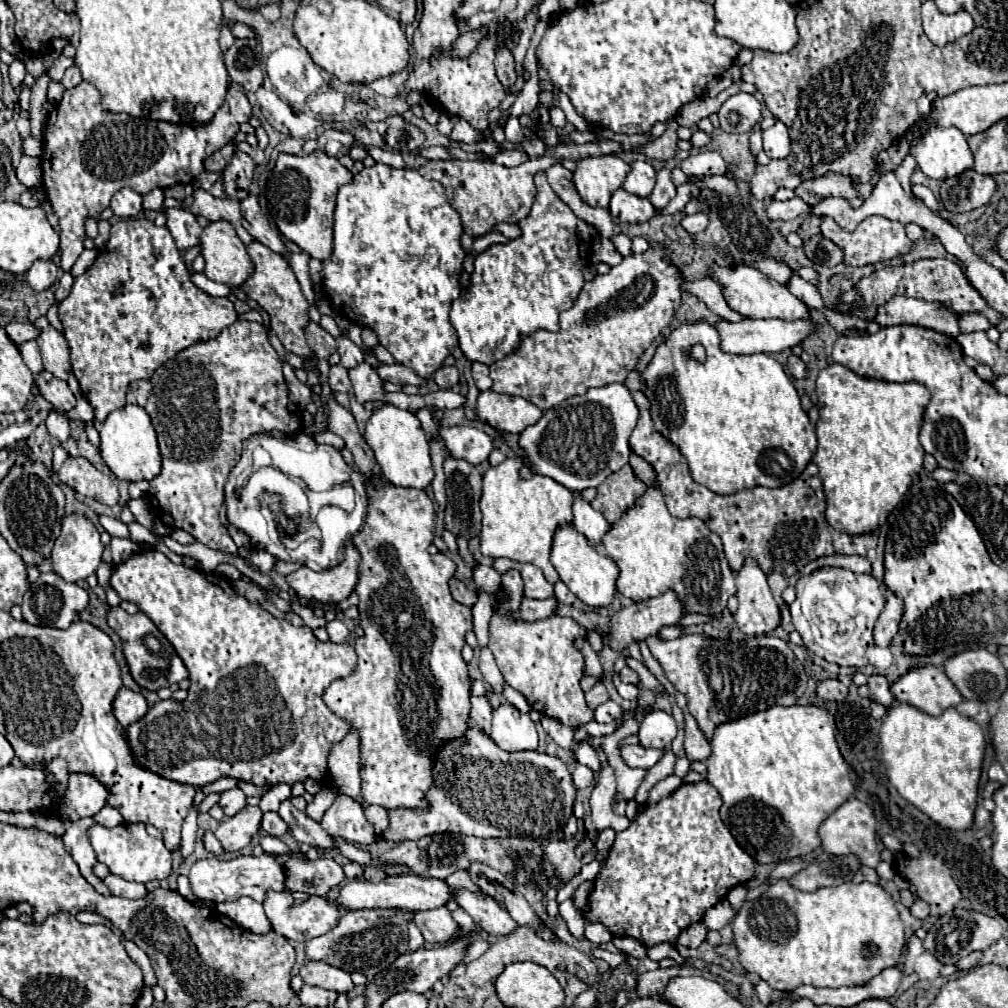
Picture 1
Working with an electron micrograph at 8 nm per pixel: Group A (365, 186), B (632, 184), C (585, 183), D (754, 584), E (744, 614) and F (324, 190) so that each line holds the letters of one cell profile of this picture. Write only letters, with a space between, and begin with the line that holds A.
A
B
C
D E
F

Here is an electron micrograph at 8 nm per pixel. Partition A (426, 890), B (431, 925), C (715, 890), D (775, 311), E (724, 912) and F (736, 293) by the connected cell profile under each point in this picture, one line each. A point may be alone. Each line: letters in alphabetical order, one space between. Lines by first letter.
A
B
C
D F
E

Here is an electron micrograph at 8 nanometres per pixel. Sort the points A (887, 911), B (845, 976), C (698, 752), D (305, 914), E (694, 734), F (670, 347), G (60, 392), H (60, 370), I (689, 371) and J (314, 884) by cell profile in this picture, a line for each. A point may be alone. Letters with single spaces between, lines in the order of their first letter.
A B
C E
D
F I
G
H
J

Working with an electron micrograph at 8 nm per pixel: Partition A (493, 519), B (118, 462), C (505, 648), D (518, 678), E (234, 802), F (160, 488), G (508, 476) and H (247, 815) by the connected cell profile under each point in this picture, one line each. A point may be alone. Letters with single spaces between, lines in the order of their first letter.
A G
B
C D
E
F
H

